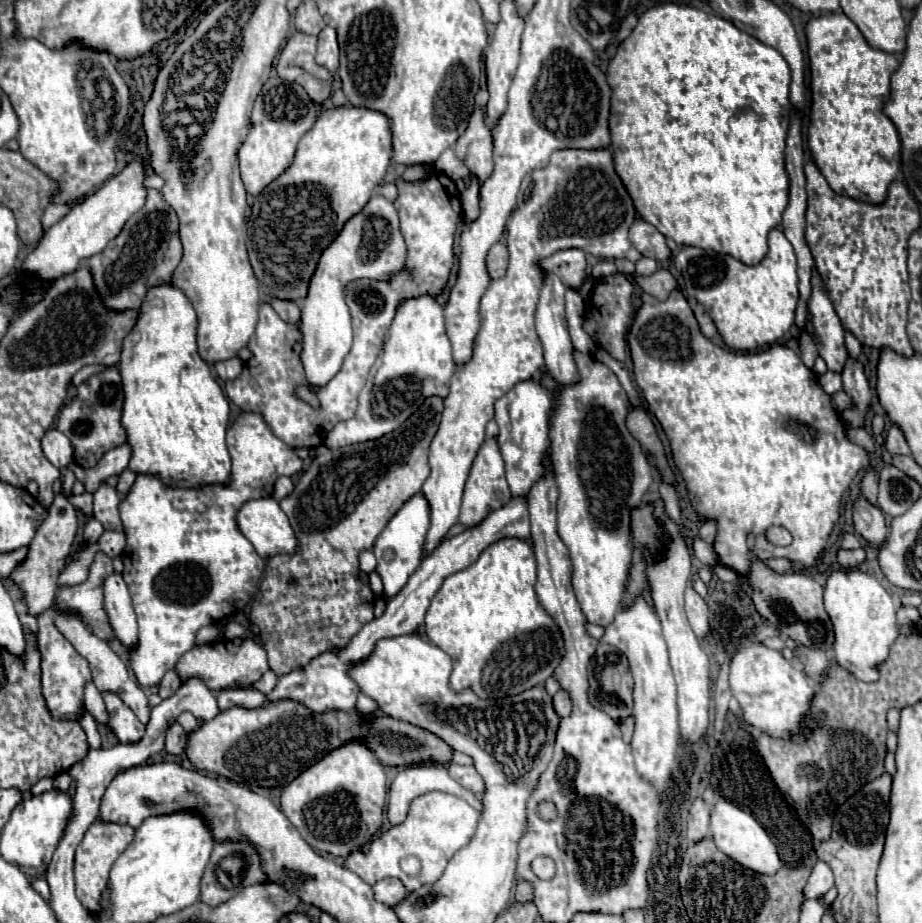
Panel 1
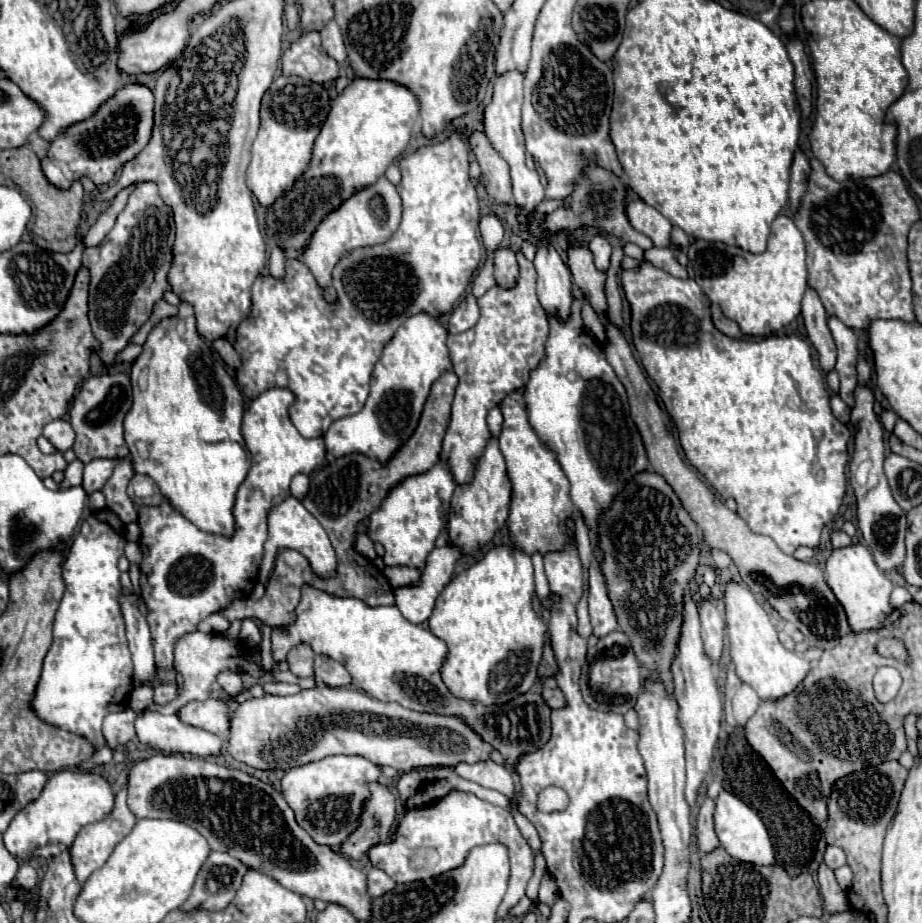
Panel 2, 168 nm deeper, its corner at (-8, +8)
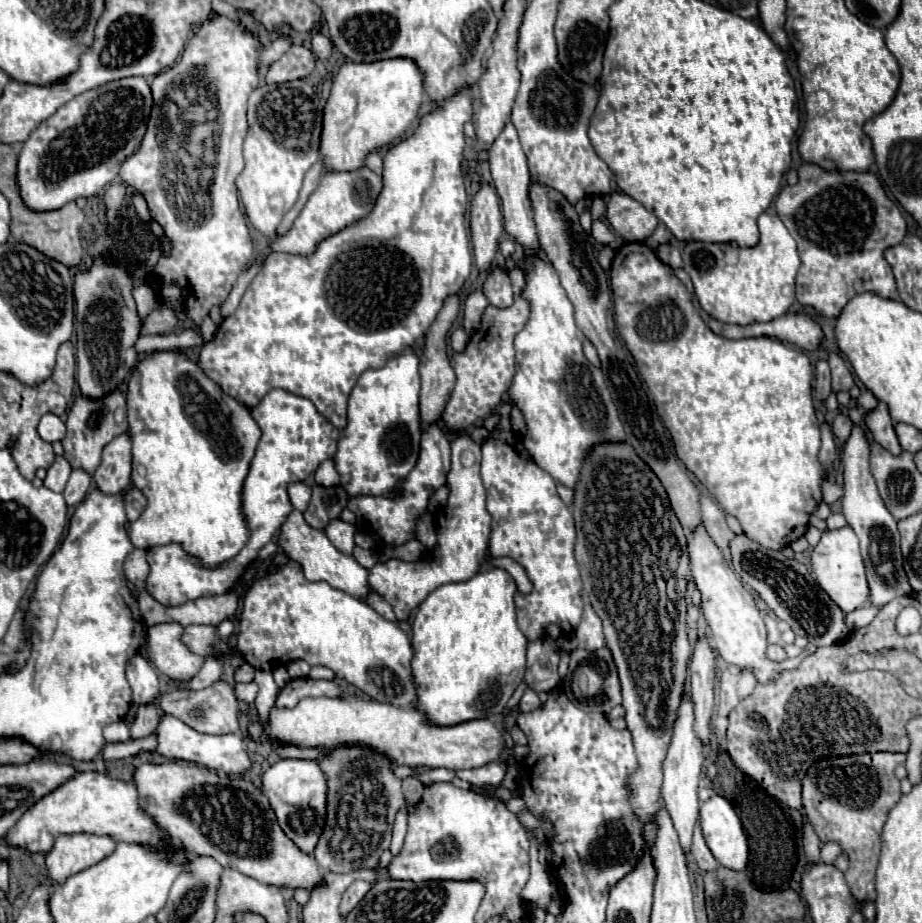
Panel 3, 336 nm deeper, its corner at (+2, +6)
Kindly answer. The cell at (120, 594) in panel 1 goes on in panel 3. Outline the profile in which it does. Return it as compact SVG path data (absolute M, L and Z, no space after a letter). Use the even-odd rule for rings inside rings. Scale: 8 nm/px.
M137 652L131 662L127 662L127 680L133 690L135 704L155 702L159 696L159 680L155 668Z

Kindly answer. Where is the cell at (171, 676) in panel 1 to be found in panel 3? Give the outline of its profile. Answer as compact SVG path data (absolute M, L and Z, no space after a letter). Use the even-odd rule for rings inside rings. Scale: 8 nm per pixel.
M141 704L139 712L131 724L131 738L149 736L159 722L159 710L155 704Z

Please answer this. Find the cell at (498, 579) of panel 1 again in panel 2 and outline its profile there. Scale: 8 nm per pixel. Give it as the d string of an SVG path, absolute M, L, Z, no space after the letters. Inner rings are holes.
M497 546L489 550L481 562L463 570L443 588L429 618L429 630L447 644L447 656L441 664L441 680L455 698L481 702L483 706L505 704L531 690L537 682L537 666L543 654L547 624L531 608L533 592L531 558L513 546Z

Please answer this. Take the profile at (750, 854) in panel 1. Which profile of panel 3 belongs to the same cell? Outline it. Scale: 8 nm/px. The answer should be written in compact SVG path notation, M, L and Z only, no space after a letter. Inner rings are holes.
M713 794L701 806L699 822L717 862L731 870L745 870L749 864L749 842L731 804L723 796Z

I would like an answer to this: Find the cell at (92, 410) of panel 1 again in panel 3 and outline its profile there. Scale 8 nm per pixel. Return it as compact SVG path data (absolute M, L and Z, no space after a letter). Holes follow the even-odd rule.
M119 388L111 390L103 398L89 398L89 396L77 396L69 414L67 414L67 436L63 440L65 458L71 464L71 468L83 468L89 474L93 474L101 462L103 448L117 438L119 434L127 432L127 408L125 408L125 396Z

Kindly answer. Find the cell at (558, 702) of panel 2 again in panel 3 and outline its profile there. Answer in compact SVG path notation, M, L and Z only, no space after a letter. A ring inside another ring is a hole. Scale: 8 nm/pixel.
M527 688L525 694L523 694L523 698L521 698L521 702L519 702L519 708L521 708L523 712L531 712L531 710L541 708L541 700L539 700L537 692L533 692L531 688Z

